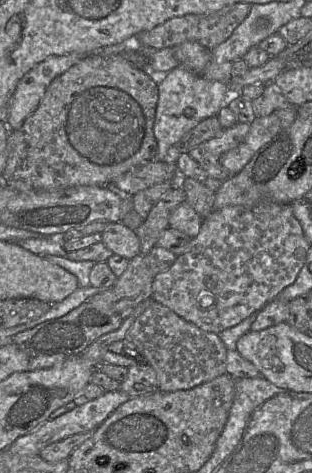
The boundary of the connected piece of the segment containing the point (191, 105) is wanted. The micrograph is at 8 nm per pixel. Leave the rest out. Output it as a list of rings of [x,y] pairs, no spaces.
[[[182,65],[158,77],[158,102],[154,122],[154,135],[157,140],[156,160],[168,160],[168,152],[179,140],[202,120],[216,116],[229,99],[229,85],[211,81],[197,75]]]

